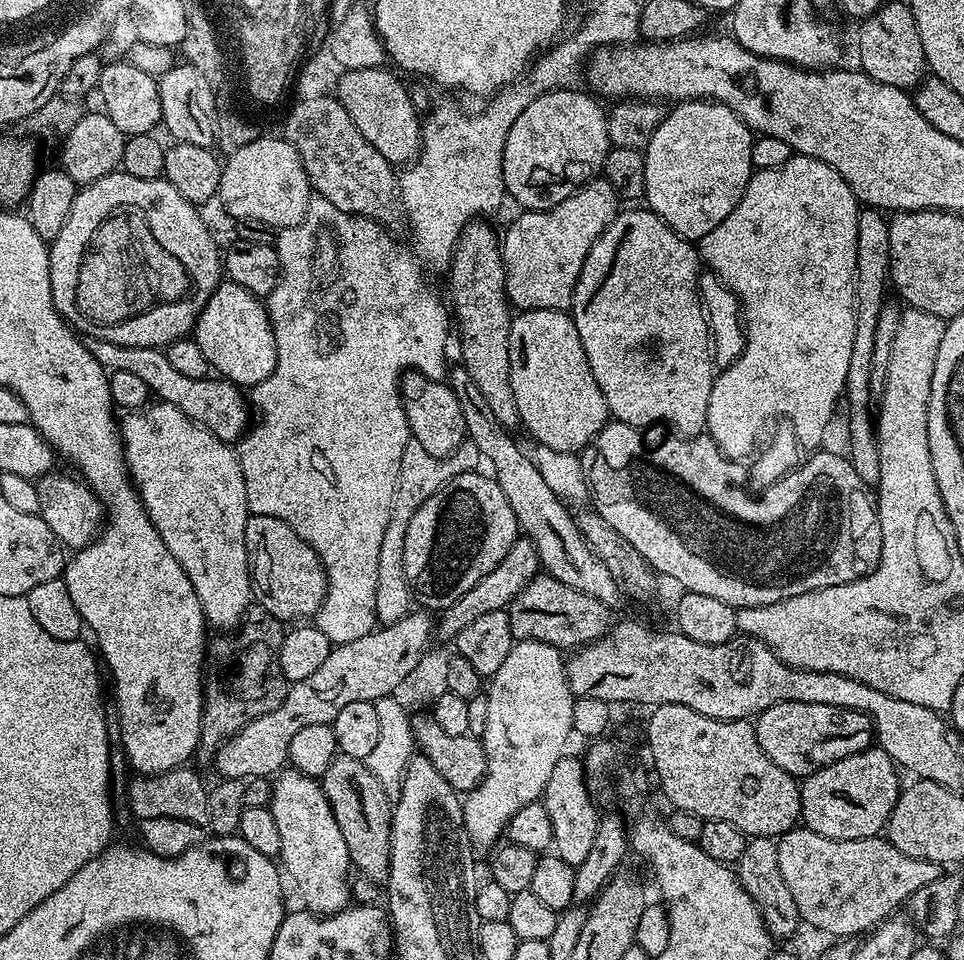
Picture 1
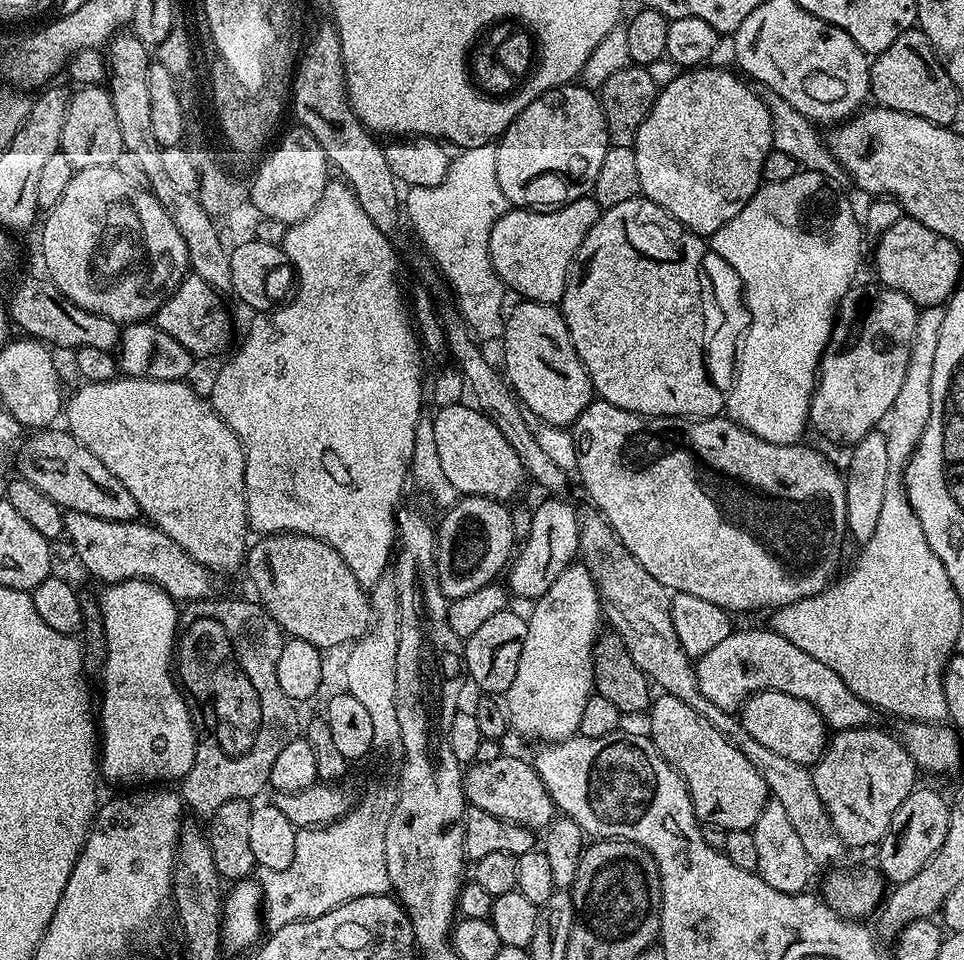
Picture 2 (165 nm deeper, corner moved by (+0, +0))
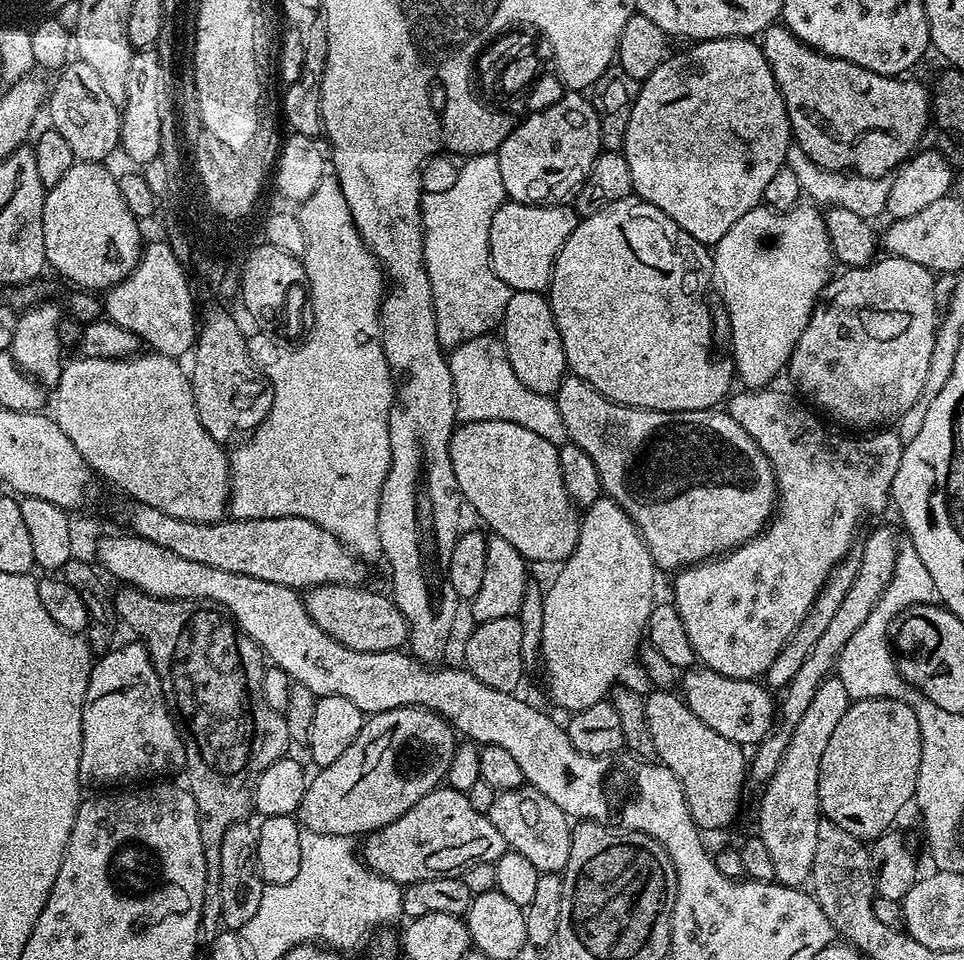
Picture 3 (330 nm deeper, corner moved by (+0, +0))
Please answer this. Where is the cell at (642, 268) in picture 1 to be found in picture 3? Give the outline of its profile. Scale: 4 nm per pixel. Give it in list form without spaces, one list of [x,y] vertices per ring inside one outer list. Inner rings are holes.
[[[629,198],[583,217],[566,238],[546,289],[562,338],[567,371],[585,380],[606,399],[631,408],[693,412],[723,405],[734,376],[712,361],[708,349],[714,344],[714,312],[708,309],[703,292],[712,279],[712,252],[686,234],[658,206]]]

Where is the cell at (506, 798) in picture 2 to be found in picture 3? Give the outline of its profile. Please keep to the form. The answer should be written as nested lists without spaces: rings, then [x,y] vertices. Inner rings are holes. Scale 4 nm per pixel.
[[[531,786],[496,792],[486,815],[490,822],[494,822],[498,834],[502,834],[509,849],[523,854],[540,873],[563,873],[570,858],[573,825],[570,823],[570,817],[558,806],[554,806],[554,802],[546,798],[546,794]]]

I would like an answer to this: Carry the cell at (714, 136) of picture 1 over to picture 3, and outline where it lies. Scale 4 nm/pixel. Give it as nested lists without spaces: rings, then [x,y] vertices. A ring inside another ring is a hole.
[[[718,38],[688,47],[692,48],[669,55],[642,81],[634,110],[630,110],[623,153],[630,162],[633,193],[647,204],[658,206],[698,243],[714,246],[746,210],[763,201],[770,178],[785,167],[794,137],[772,68],[755,39]]]

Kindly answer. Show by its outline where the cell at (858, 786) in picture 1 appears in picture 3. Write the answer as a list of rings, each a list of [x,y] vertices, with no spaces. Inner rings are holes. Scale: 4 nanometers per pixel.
[[[870,698],[849,703],[842,722],[834,726],[818,770],[818,798],[821,813],[830,822],[842,826],[846,834],[871,842],[893,827],[896,815],[913,803],[918,782],[918,766],[922,762],[922,738],[918,730],[918,712],[911,703],[894,698]]]

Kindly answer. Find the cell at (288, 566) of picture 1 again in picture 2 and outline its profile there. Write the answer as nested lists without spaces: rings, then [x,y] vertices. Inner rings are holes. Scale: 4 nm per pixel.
[[[274,532],[259,538],[261,540],[257,544],[255,541],[246,553],[246,569],[256,587],[255,595],[259,603],[264,605],[264,609],[272,615],[274,622],[278,622],[285,634],[294,640],[310,642],[310,646],[321,650],[351,644],[367,634],[372,623],[369,593],[365,585],[354,578],[350,566],[346,566],[338,550],[313,536],[303,536],[300,532]]]

